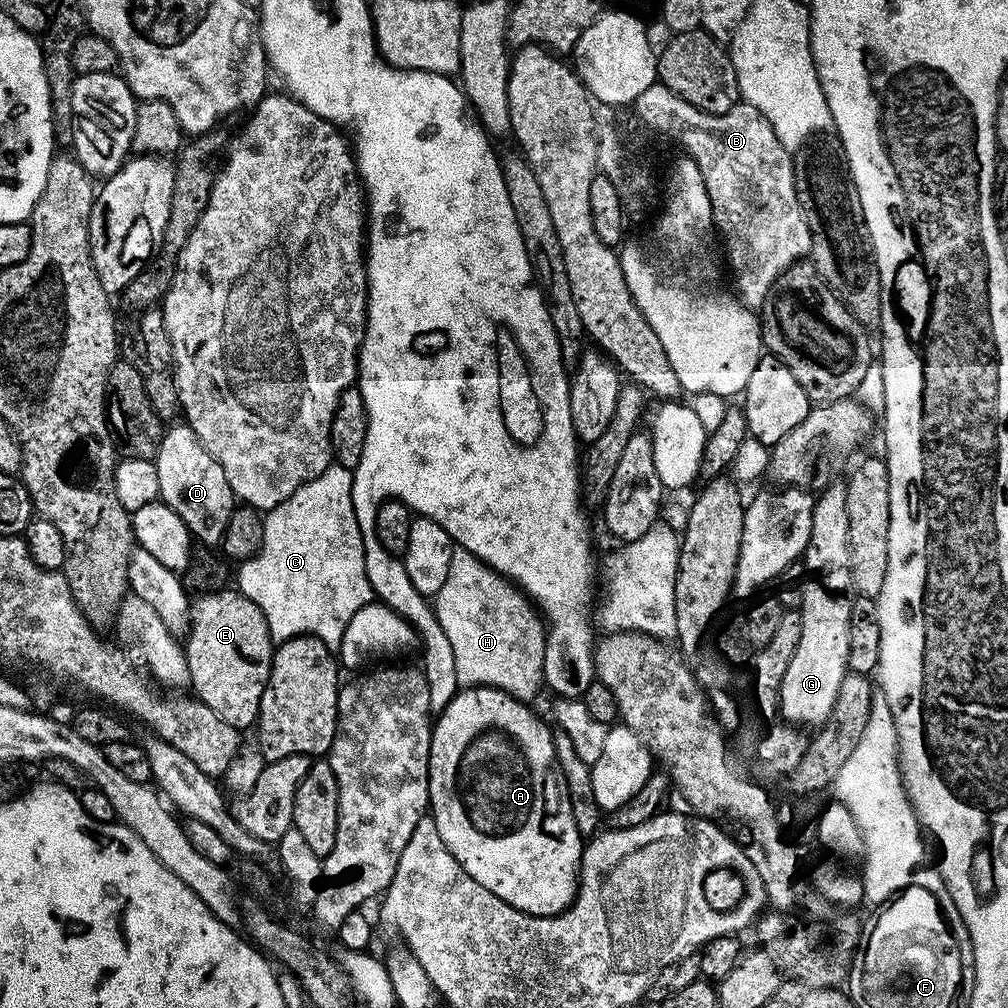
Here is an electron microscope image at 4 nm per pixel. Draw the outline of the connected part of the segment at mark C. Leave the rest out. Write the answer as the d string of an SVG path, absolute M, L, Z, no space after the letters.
M331 464L318 478L311 479L310 482L306 482L300 486L298 490L294 490L294 494L290 494L290 498L286 498L286 502L267 509L266 515L264 516L262 546L256 556L252 556L249 560L245 560L239 565L240 573L237 576L235 573L234 580L240 583L237 584L238 591L246 598L250 598L250 602L254 602L258 606L258 610L262 610L273 641L283 642L295 636L317 636L326 647L333 650L339 649L340 643L342 642L342 634L346 634L346 626L350 622L350 618L354 618L354 614L358 614L358 610L362 610L362 606L373 603L374 595L370 582L367 581L366 566L363 564L362 533L358 528L358 520L354 516L352 473L353 471L351 469L337 464Z

